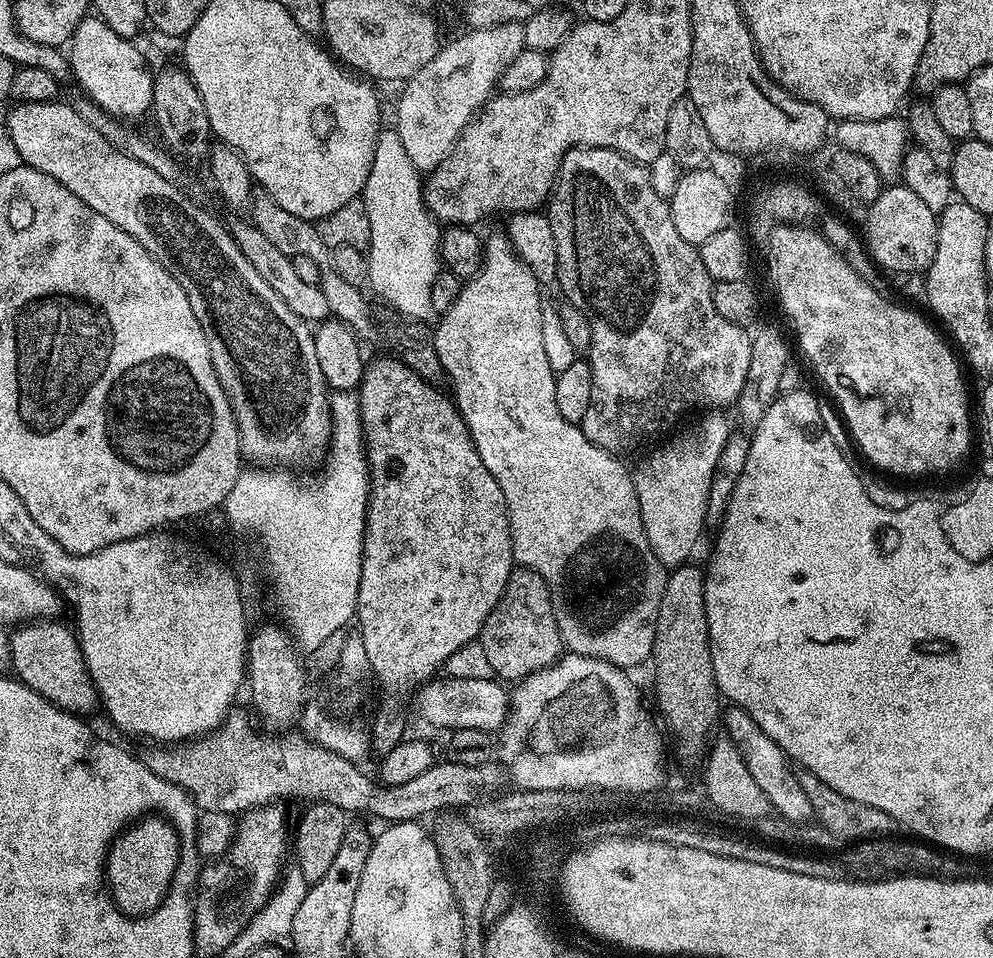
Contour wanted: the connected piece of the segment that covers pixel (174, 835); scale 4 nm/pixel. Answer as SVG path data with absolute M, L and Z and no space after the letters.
M144 818L127 827L108 850L106 861L106 887L112 893L112 901L125 916L133 918L147 917L164 900L168 887L172 885L172 876L176 872L176 863L180 860L180 837L175 828L162 818Z

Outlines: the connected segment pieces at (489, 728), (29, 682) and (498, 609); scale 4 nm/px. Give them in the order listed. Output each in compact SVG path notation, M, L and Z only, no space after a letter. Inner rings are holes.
M433 678L427 684L421 684L415 693L416 708L428 724L436 728L469 728L493 734L499 733L508 716L510 692L499 679L482 678Z
M28 622L23 626L17 627L11 633L12 637L12 666L11 671L15 679L21 684L26 685L30 690L42 694L55 704L63 712L71 712L81 718L87 717L87 712L92 712L98 708L98 693L94 682L88 673L88 667L84 661L84 655L80 649L79 639L71 627L64 624L52 624L56 622Z
M513 567L510 578L506 582L506 590L502 590L502 598L498 598L494 610L490 610L490 618L486 618L486 622L482 626L478 643L482 646L486 659L490 661L493 677L504 682L525 680L530 674L534 674L550 664L555 664L560 659L562 645L556 612L552 609L552 595L542 574L538 574L533 568Z

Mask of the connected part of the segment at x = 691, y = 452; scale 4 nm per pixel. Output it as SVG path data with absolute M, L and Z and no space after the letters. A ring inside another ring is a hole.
M708 414L697 428L681 434L677 440L669 442L665 448L652 452L637 468L634 468L636 493L638 494L638 510L642 514L642 526L646 530L646 538L654 550L654 554L666 566L679 566L693 559L692 551L700 540L700 531L706 528L706 502L710 498L710 482L714 478L714 466L718 466L718 454L722 454L722 446L726 446L726 438L730 431L727 415Z

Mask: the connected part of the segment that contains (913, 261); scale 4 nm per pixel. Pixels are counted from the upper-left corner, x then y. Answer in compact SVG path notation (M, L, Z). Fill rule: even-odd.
M903 186L885 187L866 221L866 247L872 260L881 269L889 268L892 274L898 271L923 273L934 262L934 250L938 250L937 219L937 213L927 208L914 190Z

